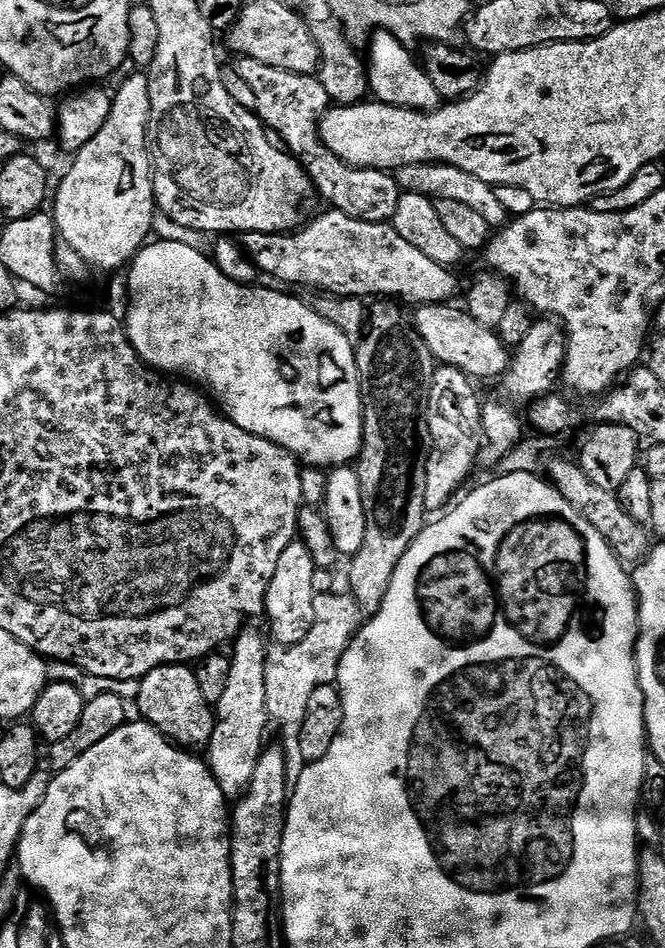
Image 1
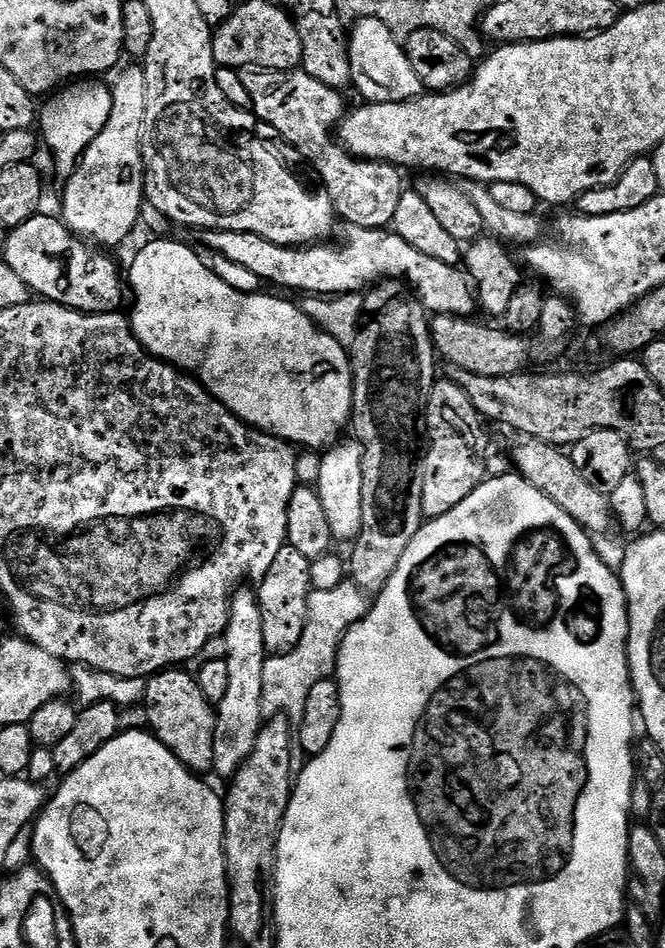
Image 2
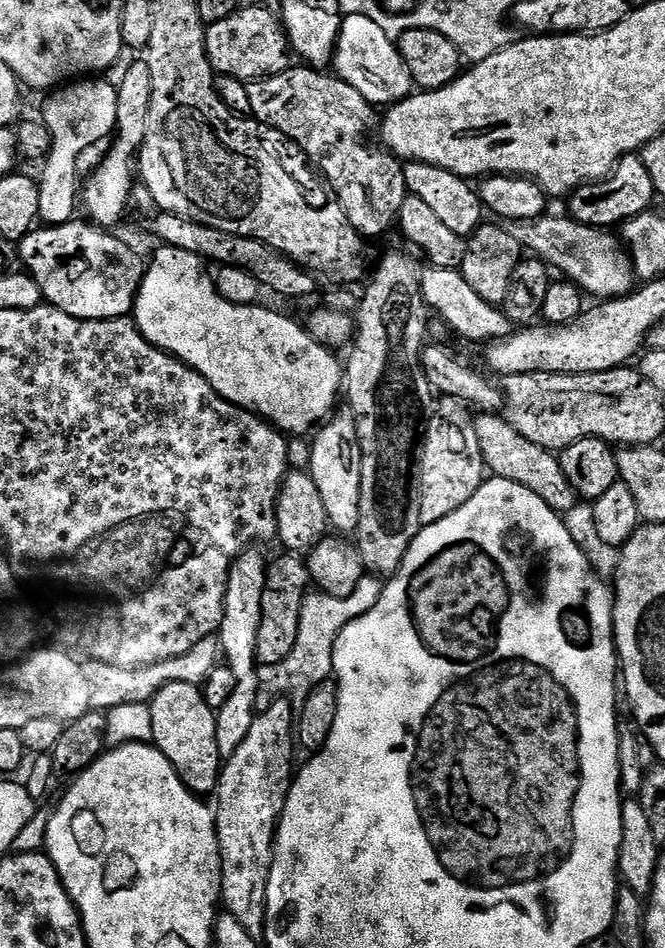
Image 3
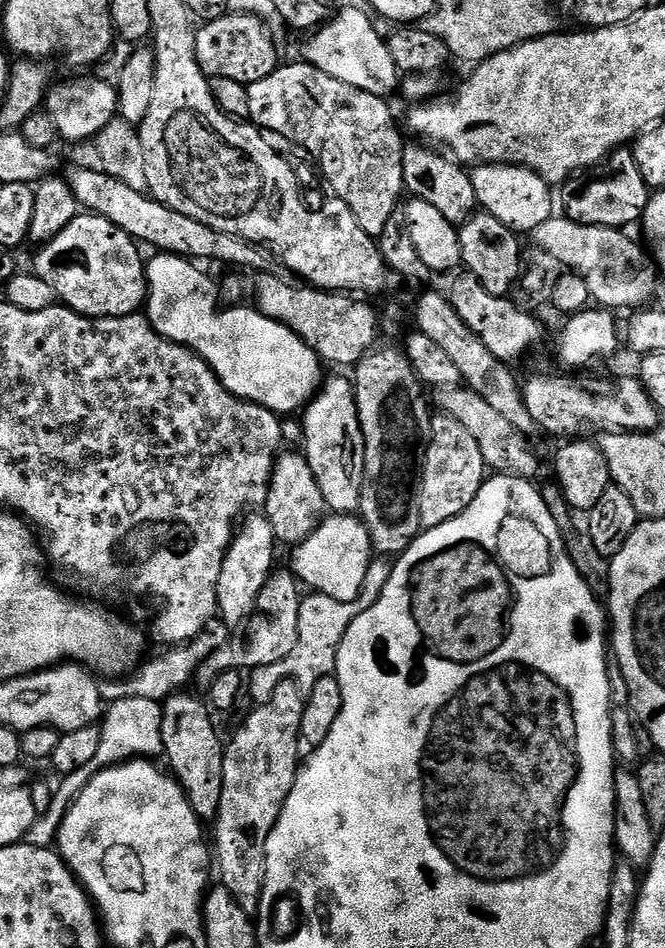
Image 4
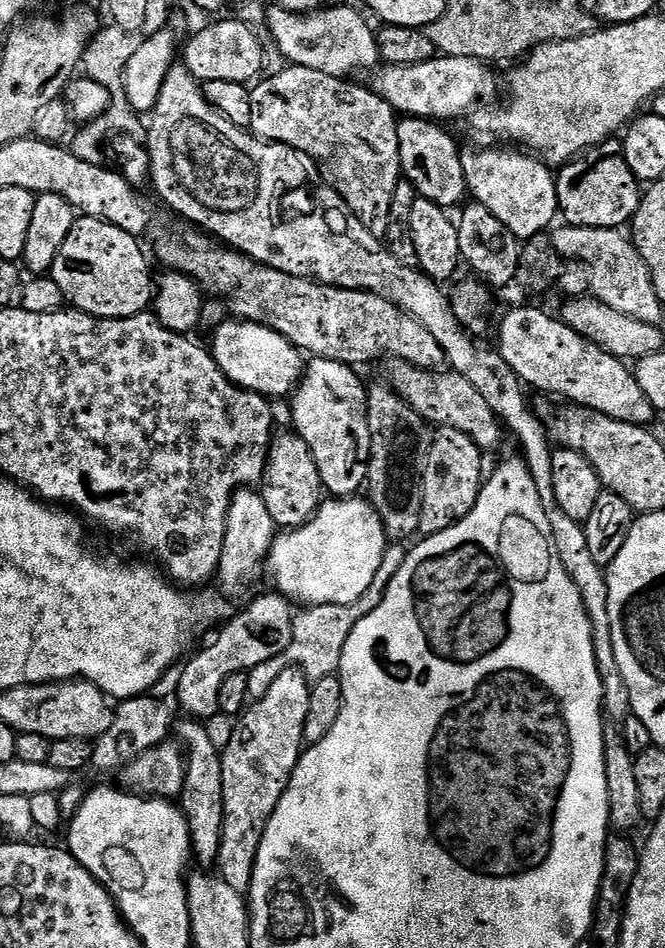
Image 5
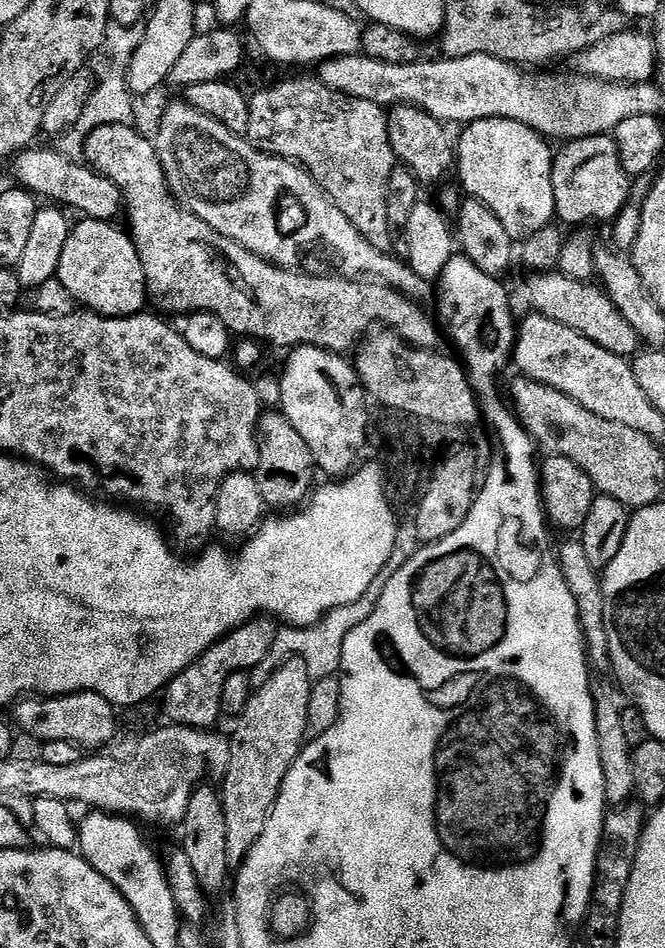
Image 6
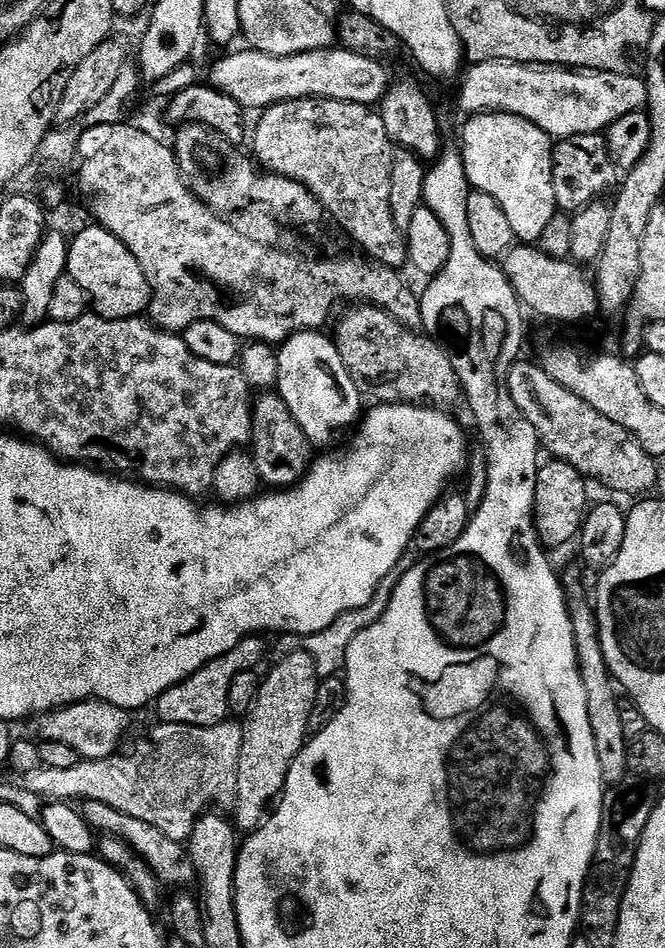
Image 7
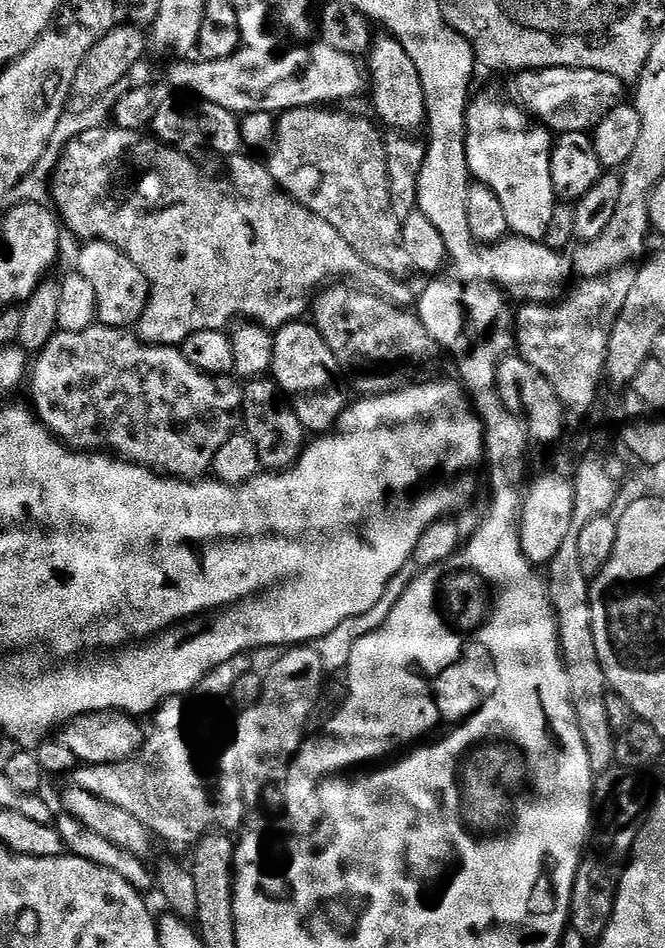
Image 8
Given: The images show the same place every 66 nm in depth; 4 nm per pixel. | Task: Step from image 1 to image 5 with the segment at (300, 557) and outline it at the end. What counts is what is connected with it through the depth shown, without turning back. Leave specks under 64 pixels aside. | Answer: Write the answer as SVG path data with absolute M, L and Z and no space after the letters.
M271 595L258 597L249 608L242 609L236 617L233 615L201 652L194 653L192 657L189 655L183 661L174 700L180 703L185 717L208 722L212 715L220 712L222 682L226 682L230 674L249 673L254 666L262 666L262 662L270 662L270 658L286 650L292 641L294 608L285 597Z

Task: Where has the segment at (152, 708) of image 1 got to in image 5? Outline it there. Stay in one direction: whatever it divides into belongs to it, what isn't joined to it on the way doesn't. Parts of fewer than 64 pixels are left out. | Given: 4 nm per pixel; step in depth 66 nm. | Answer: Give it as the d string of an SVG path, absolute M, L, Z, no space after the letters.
M180 718L174 724L174 736L184 753L184 785L178 797L178 807L186 818L186 826L192 835L192 855L200 866L215 865L218 850L222 846L222 822L224 799L222 798L222 752L212 741L201 721Z

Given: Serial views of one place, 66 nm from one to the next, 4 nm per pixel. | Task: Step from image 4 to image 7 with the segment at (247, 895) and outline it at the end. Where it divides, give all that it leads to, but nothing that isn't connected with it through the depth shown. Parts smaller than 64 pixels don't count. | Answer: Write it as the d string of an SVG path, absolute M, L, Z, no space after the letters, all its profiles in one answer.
M303 650L282 657L273 666L272 673L263 677L258 698L243 725L244 741L238 758L234 824L241 833L255 833L265 823L268 803L272 799L273 803L285 791L288 772L295 765L298 754L304 751L310 736L310 706L314 706L314 694L321 679L316 673L314 658Z

